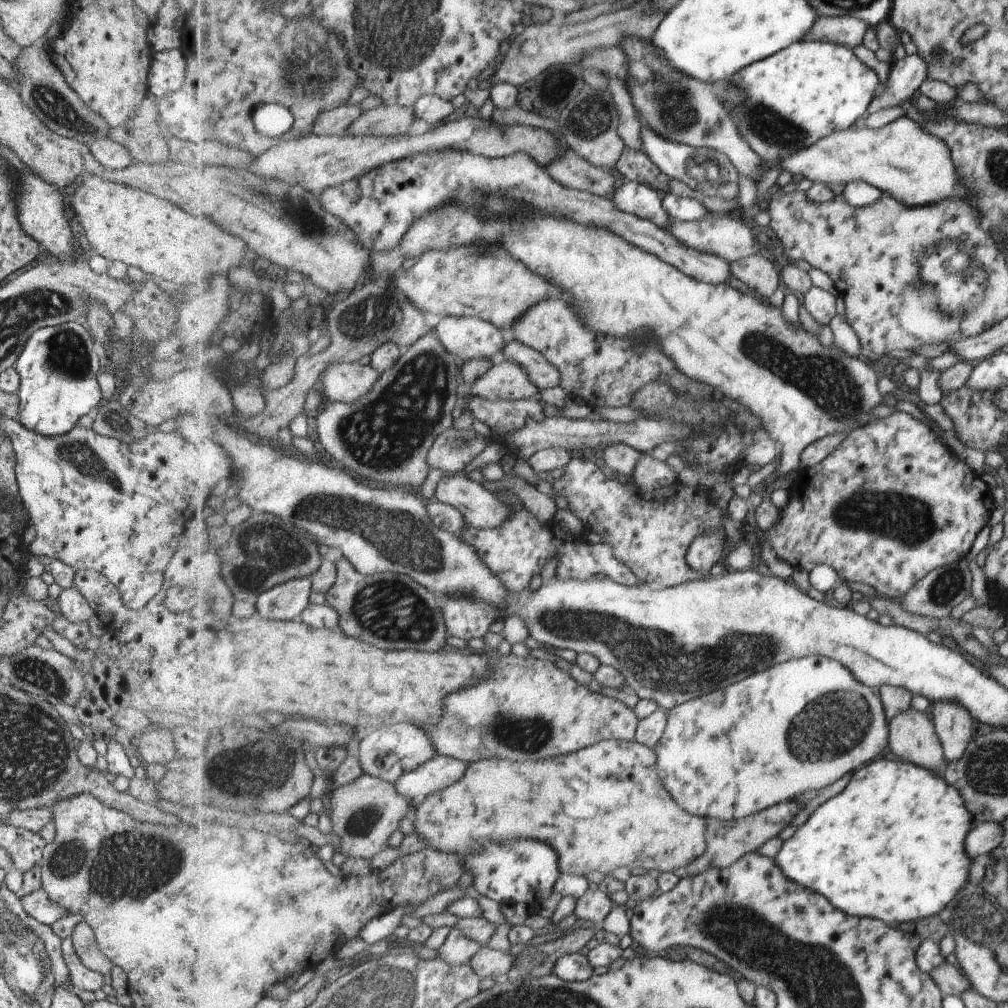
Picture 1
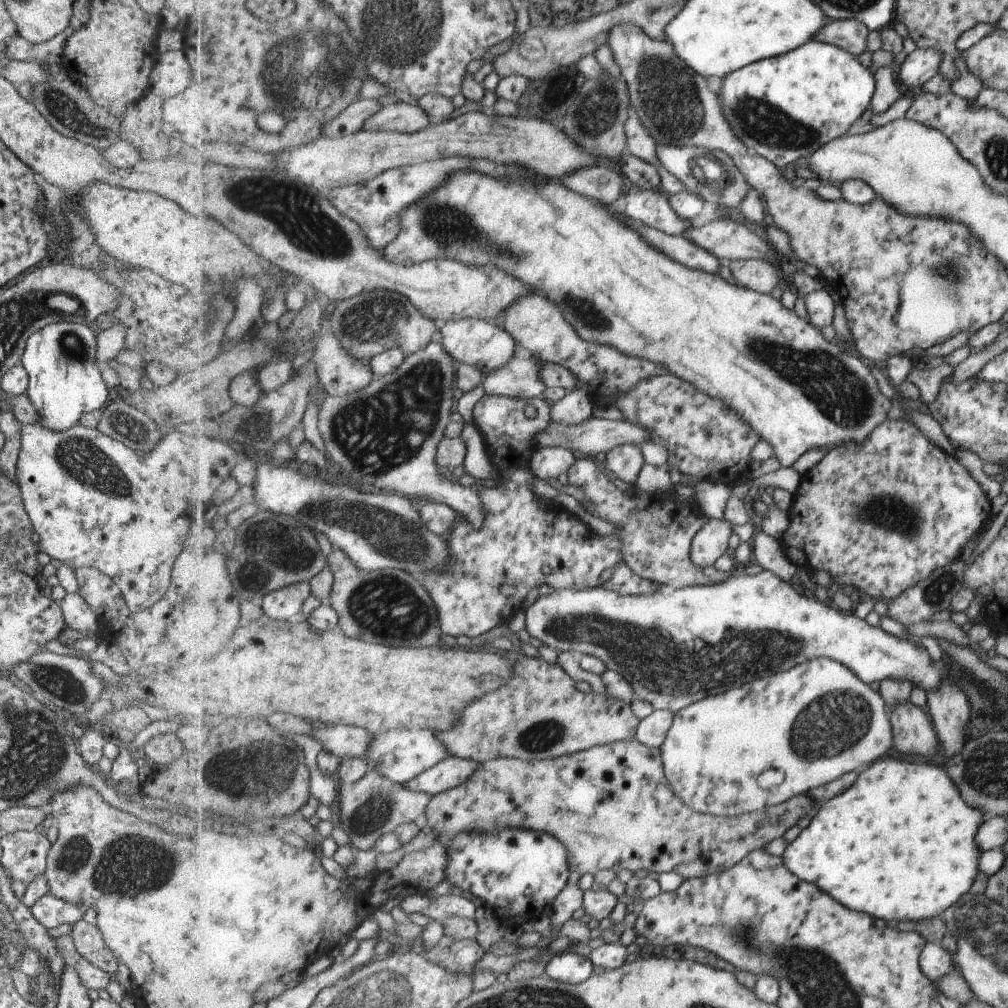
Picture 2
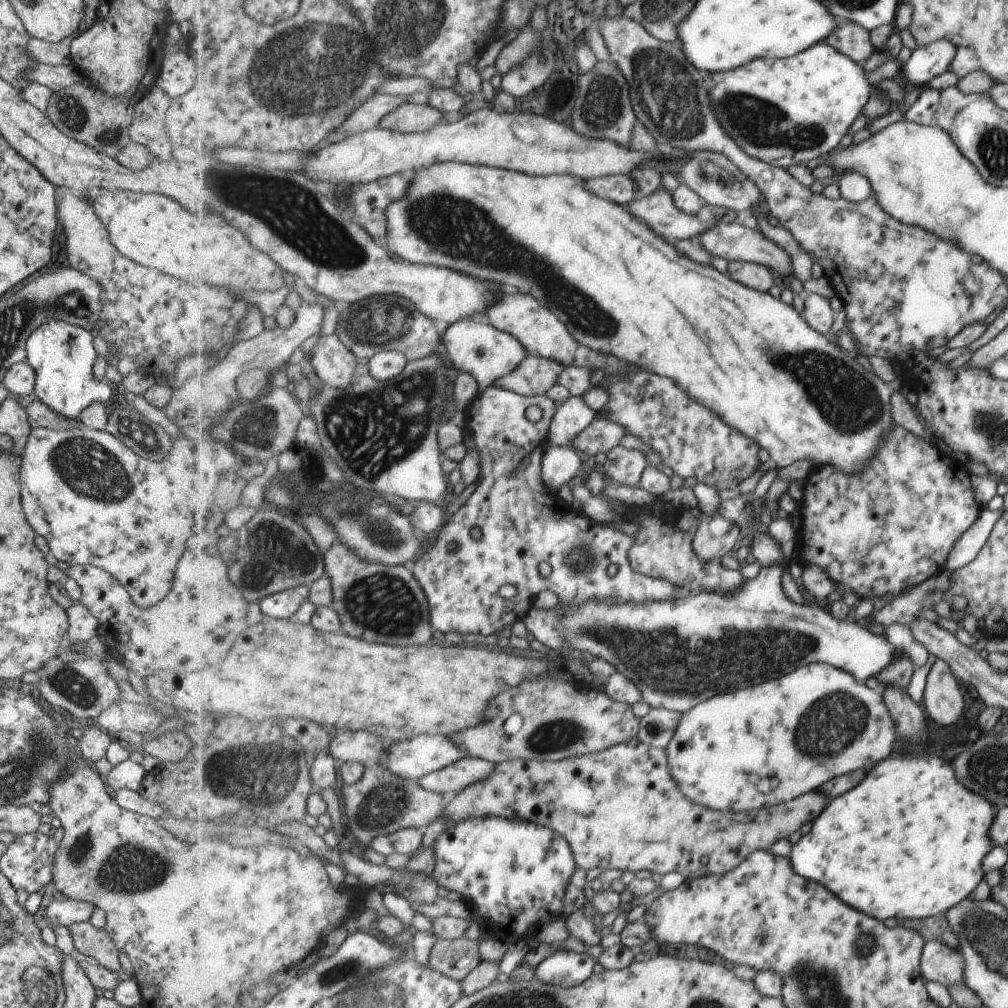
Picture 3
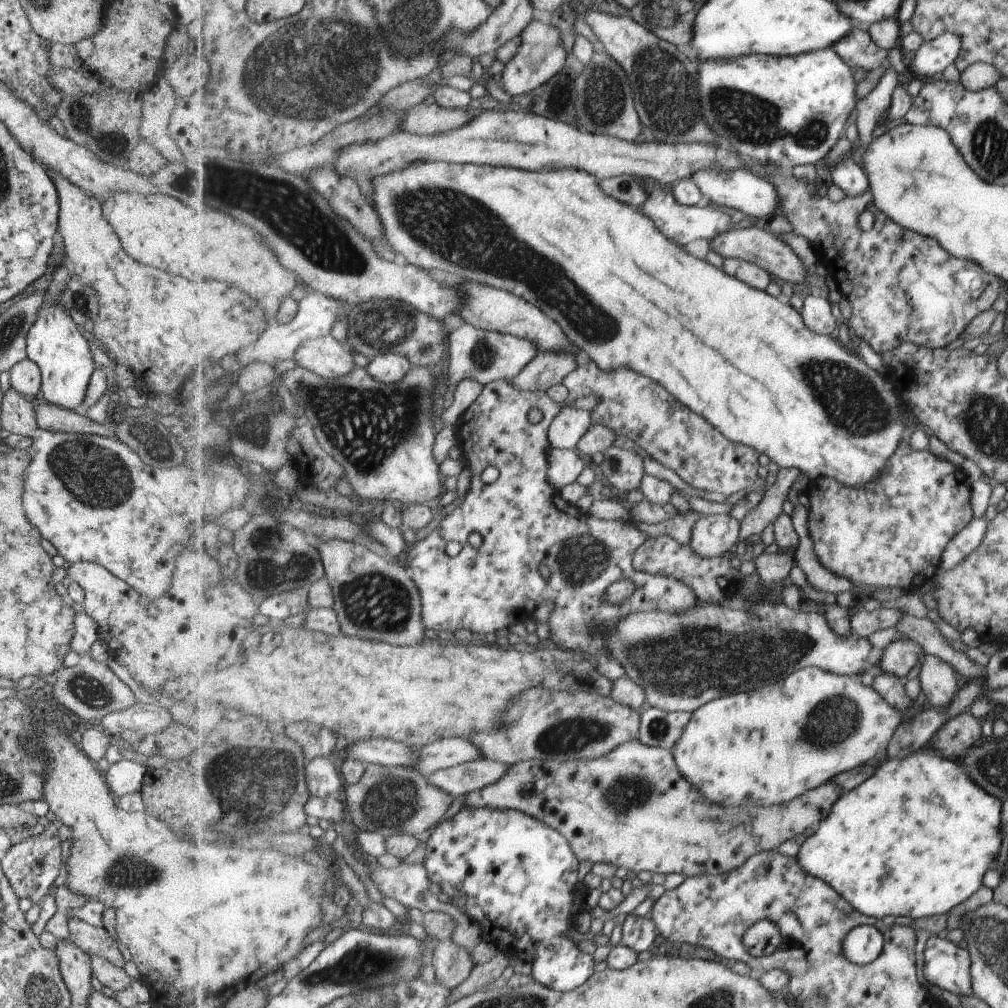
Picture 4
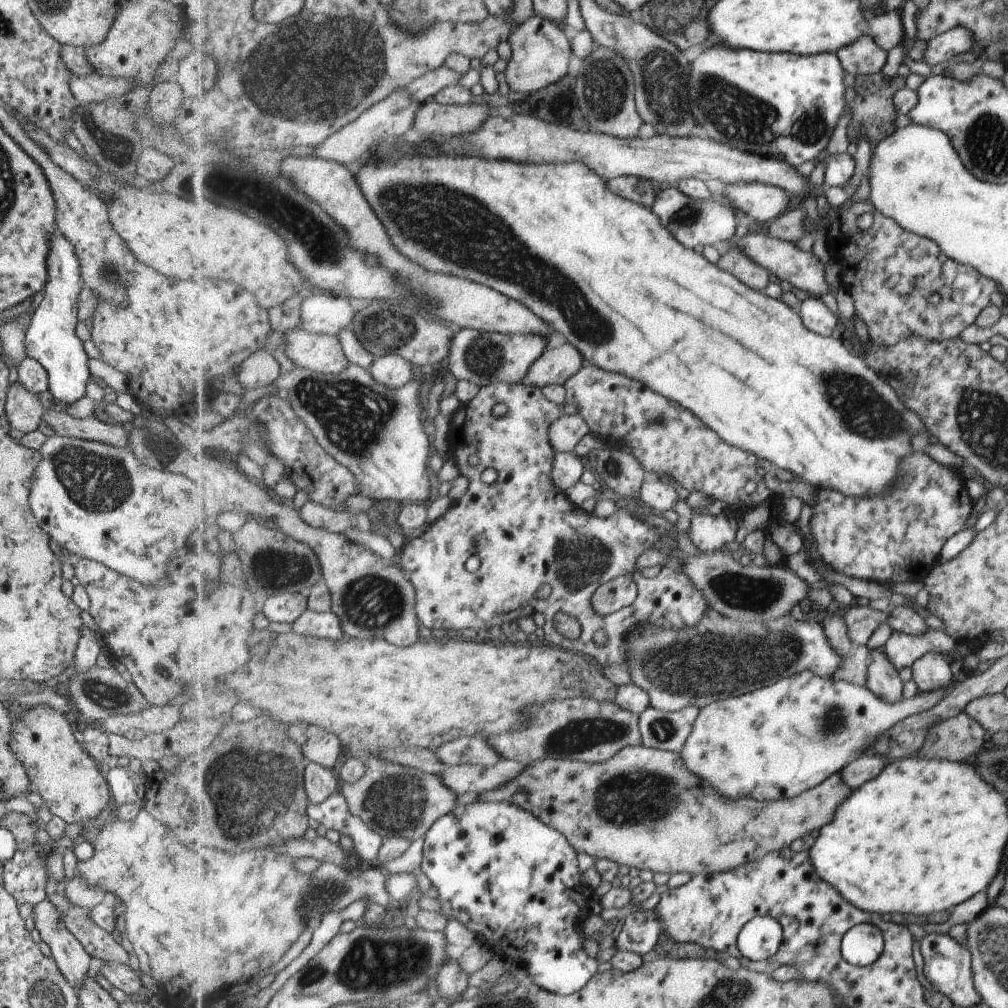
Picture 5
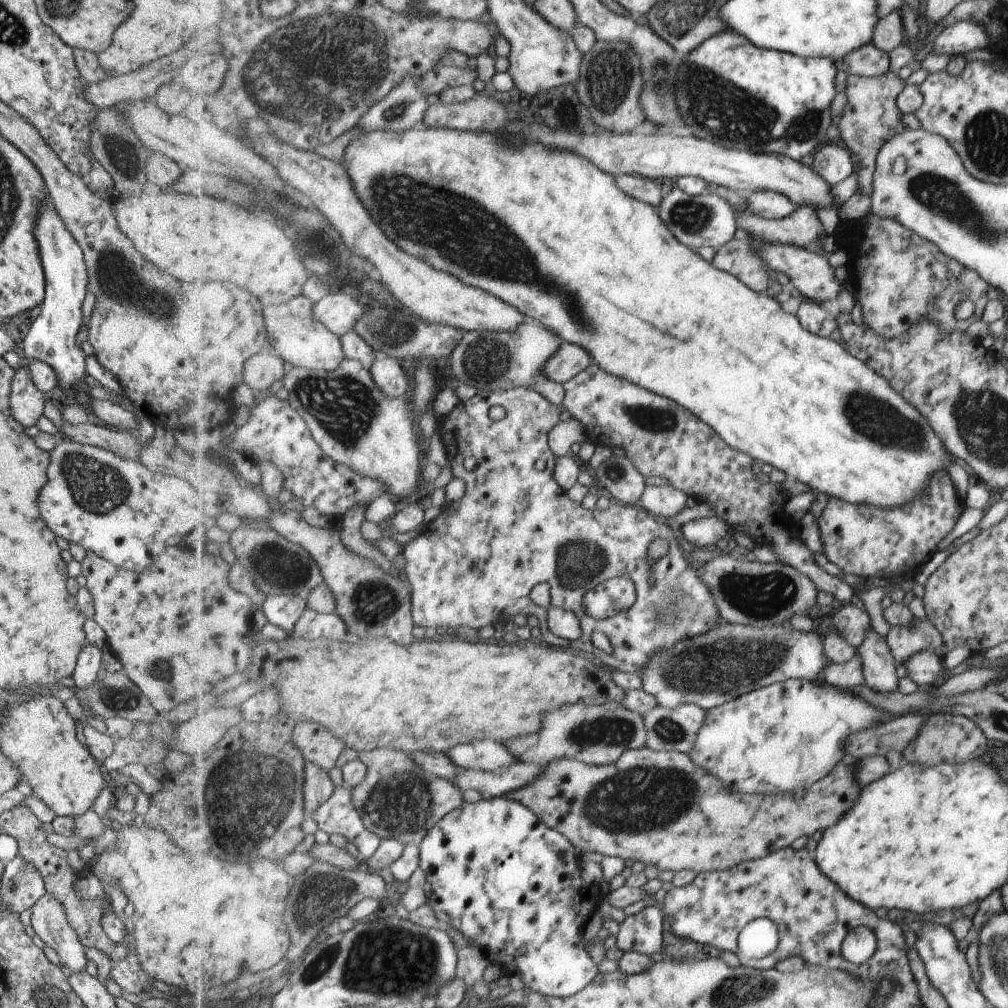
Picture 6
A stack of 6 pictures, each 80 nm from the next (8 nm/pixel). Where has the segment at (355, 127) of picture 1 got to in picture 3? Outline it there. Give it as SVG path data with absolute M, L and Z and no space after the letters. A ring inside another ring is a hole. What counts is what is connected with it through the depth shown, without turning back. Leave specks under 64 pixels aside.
M401 104L395 112L387 114L382 122L379 122L379 128L391 129L403 133L419 133L433 130L445 114L429 104Z

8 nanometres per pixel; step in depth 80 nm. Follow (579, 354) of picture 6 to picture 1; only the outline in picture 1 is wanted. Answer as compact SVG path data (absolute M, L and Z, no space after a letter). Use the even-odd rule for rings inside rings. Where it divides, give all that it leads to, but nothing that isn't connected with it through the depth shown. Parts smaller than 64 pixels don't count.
M507 359L496 361L492 367L468 389L473 398L523 400L533 398L540 388L526 374L522 364Z

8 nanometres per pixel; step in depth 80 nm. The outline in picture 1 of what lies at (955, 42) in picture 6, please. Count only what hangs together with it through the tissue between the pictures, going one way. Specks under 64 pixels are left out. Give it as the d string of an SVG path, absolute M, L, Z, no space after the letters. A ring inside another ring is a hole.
M917 53L901 60L892 60L886 83L880 94L871 101L869 109L877 112L882 108L900 105L903 100L913 100L919 85L927 79L927 65L931 59L921 58Z

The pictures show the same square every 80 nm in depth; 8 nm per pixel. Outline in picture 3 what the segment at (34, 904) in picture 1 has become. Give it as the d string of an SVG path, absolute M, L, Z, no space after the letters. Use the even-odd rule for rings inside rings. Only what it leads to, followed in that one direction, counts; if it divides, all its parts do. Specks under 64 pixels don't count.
M52 898L42 916L43 923L51 929L53 926L69 927L72 923L88 922L93 910L93 904L83 901L63 900Z

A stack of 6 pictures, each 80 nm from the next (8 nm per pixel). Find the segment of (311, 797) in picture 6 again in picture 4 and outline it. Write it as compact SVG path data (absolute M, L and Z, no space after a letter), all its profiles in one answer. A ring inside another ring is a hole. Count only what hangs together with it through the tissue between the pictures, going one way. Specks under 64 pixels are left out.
M318 757L308 763L306 773L312 796L317 796L317 798L337 796L340 784L332 767L331 760L324 757Z

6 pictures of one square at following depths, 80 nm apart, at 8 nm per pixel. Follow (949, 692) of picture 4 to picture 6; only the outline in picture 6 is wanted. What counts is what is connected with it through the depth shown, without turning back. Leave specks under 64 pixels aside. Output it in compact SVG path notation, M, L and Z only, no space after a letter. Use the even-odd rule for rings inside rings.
M929 649L909 656L903 662L903 666L905 666L907 678L919 688L932 689L941 682L944 669L942 658Z

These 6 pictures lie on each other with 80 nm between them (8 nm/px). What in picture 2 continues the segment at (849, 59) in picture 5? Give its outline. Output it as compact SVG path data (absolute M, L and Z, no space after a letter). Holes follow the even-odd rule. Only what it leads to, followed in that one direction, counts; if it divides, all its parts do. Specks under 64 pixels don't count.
M854 19L829 20L823 30L819 30L817 41L835 44L850 51L855 57L866 51L866 37L869 32L863 22Z

